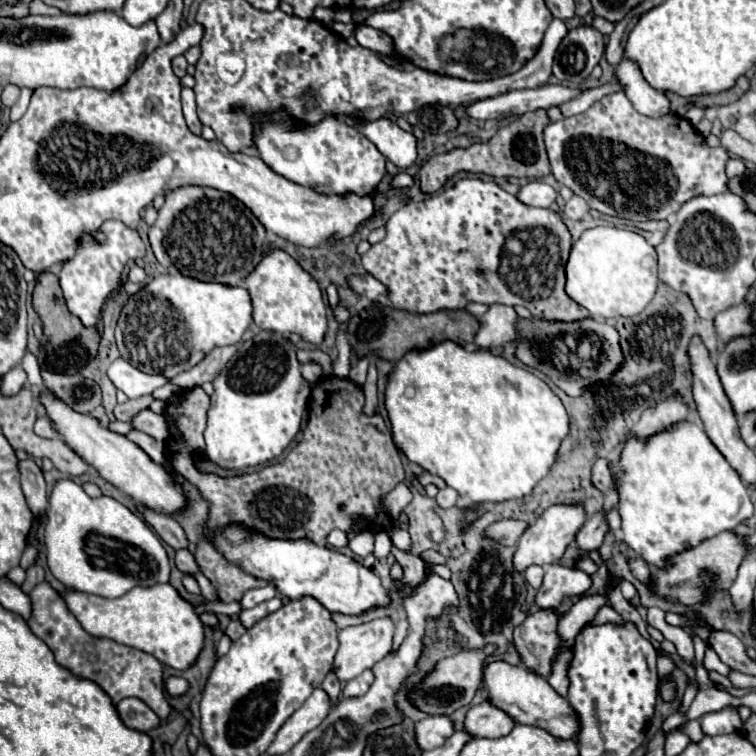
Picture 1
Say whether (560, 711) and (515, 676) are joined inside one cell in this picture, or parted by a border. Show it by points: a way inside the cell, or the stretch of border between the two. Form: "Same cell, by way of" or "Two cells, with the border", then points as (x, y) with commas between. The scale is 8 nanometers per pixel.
Same cell, by way of (548, 696)

